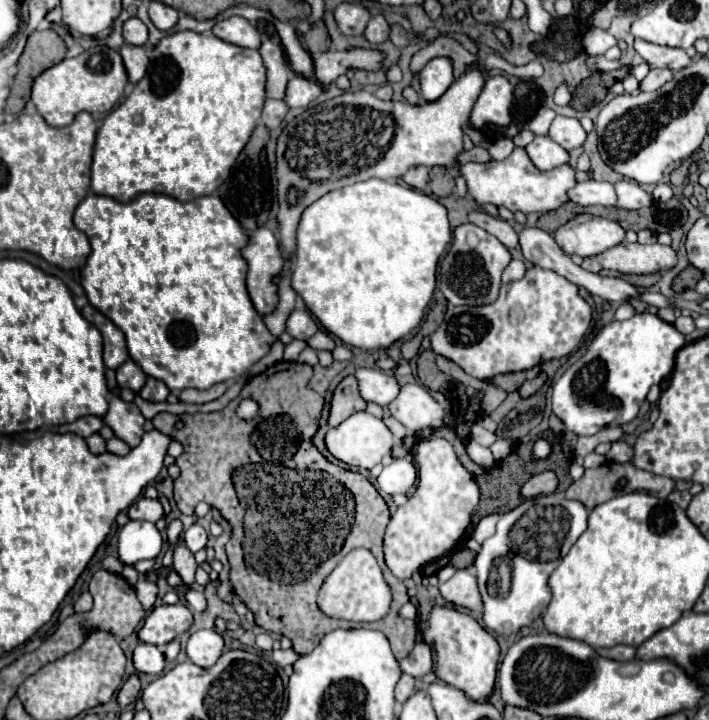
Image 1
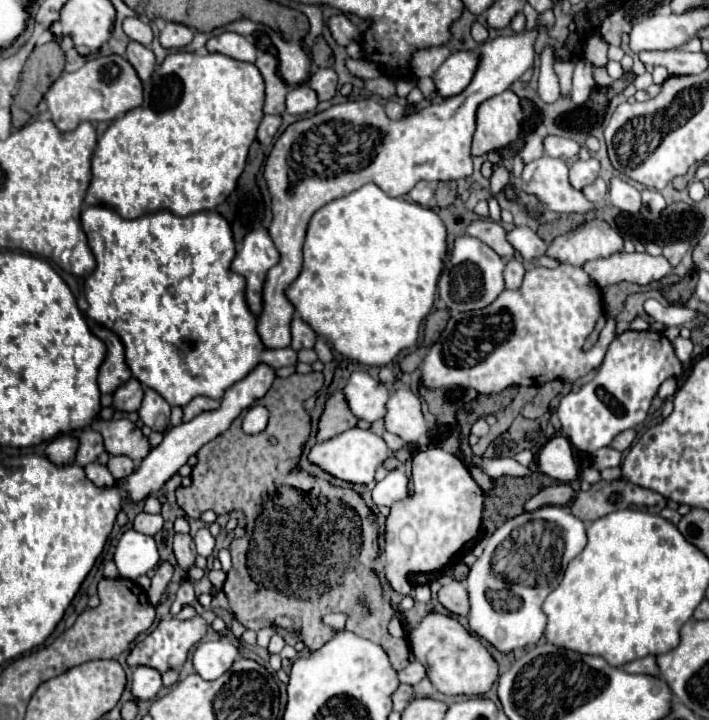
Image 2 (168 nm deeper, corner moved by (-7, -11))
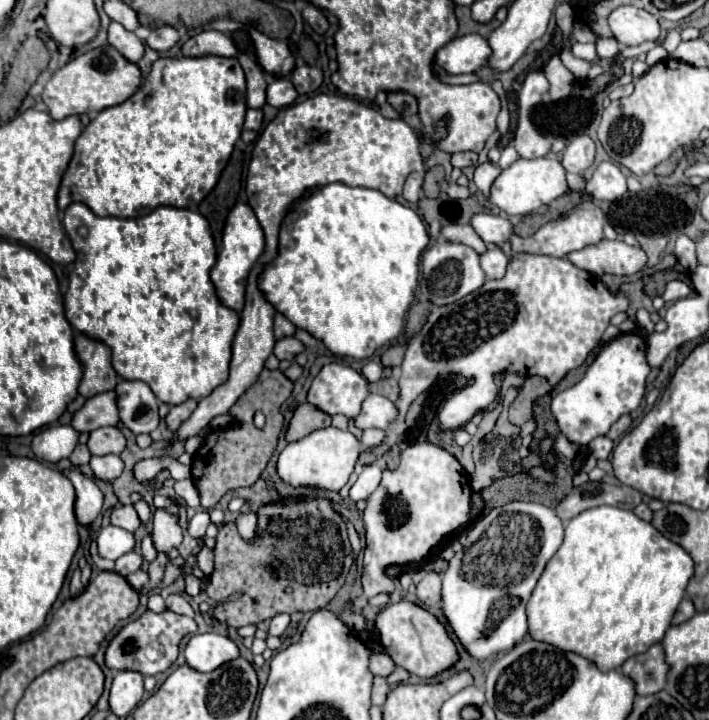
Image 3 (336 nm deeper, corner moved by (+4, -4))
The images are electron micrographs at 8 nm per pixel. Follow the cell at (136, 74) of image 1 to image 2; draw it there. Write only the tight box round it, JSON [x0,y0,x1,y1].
[125,41,155,81]

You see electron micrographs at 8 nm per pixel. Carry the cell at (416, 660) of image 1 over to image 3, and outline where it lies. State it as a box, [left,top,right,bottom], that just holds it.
[368,652,396,676]

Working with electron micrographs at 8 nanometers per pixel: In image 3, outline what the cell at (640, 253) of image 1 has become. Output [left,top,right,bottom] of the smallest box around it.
[566,240,646,276]

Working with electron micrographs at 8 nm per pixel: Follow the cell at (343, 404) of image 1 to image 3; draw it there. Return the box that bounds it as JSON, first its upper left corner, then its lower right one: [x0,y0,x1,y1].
[286,404,330,442]

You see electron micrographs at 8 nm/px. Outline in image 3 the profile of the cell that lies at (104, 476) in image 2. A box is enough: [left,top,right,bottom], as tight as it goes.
[68,470,102,528]

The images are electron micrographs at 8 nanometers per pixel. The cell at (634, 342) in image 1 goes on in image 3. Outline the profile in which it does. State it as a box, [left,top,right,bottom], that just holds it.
[552,334,648,444]

